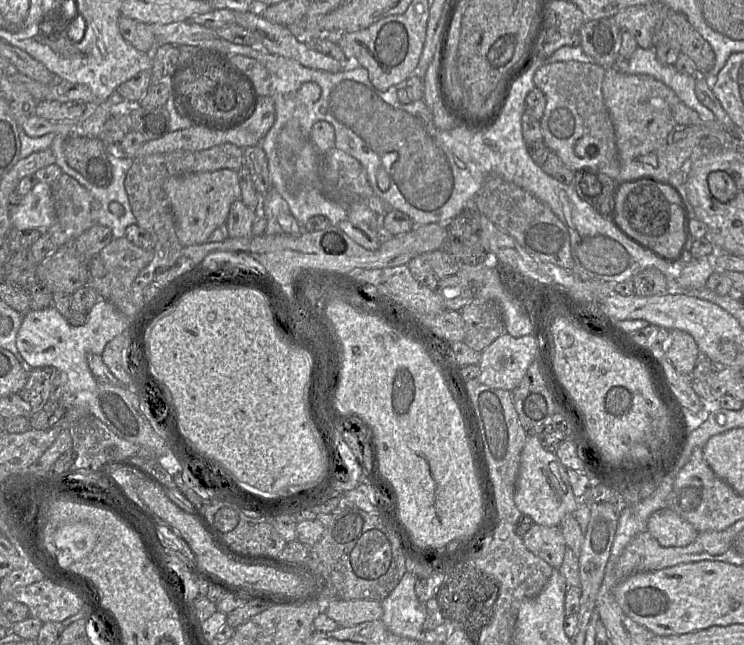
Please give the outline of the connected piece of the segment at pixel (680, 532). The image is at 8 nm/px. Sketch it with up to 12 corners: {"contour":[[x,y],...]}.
{"contour":[[669,508],[647,531],[663,547],[684,547],[699,532]]}

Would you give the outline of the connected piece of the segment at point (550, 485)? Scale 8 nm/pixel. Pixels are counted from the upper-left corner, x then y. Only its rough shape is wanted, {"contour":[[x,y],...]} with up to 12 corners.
{"contour":[[538,436],[522,449],[514,503],[558,526],[578,499],[567,468]]}

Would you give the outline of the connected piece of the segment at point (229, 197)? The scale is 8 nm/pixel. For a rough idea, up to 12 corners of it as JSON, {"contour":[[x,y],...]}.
{"contour":[[232,169],[173,175],[164,190],[183,247],[211,243],[241,199]]}

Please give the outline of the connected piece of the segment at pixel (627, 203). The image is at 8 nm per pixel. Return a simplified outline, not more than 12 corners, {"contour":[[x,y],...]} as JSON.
{"contour":[[641,180],[616,197],[622,229],[675,259],[684,241],[676,192]]}

